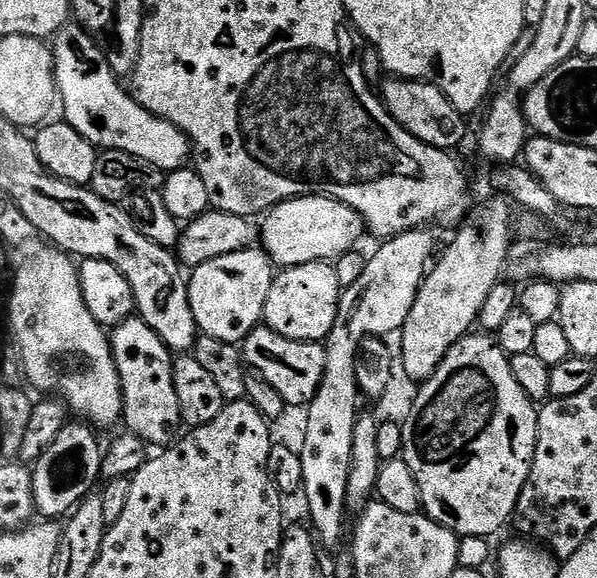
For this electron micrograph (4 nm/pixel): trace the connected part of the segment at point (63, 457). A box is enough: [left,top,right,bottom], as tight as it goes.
[32,421,104,521]

